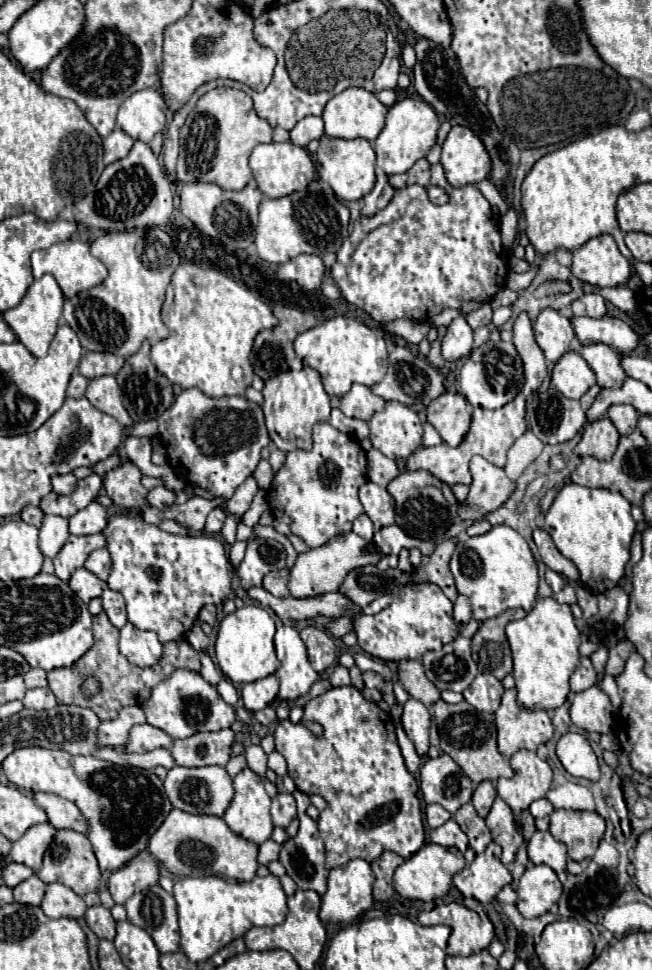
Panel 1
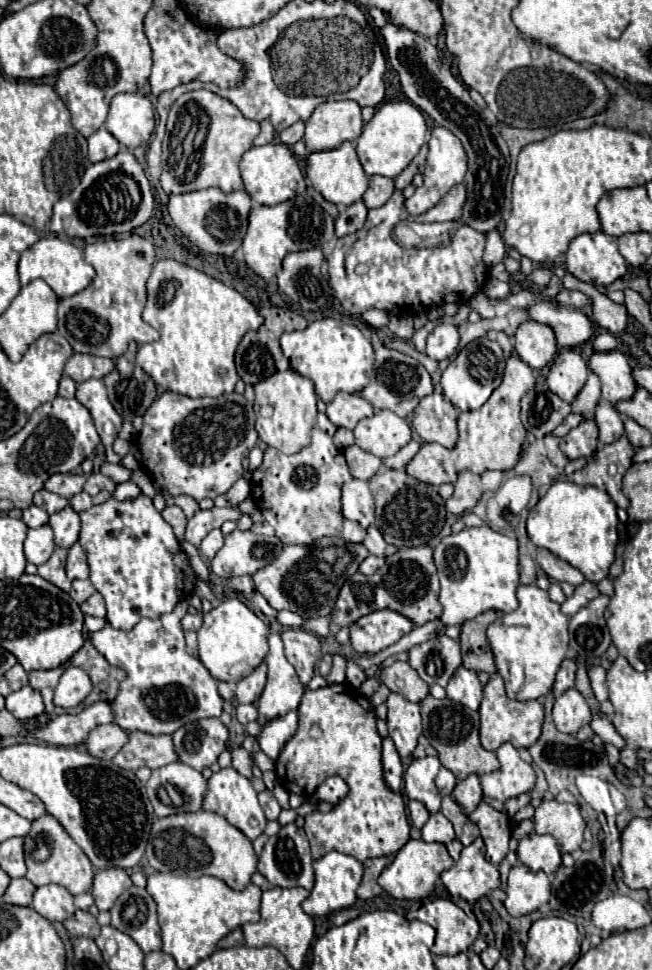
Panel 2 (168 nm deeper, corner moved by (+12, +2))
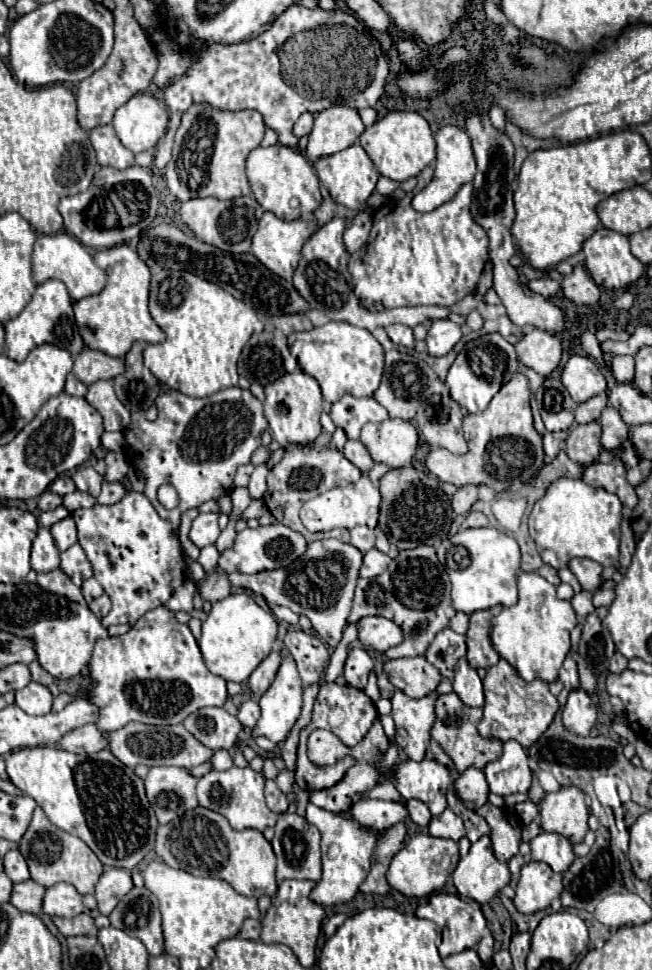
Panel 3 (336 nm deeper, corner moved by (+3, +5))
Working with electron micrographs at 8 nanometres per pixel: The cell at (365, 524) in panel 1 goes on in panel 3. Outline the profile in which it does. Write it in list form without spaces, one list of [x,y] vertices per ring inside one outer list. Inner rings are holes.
[[[367,525],[353,527],[353,529],[351,529],[351,543],[353,543],[359,551],[367,553],[369,549],[375,547],[375,533],[373,533],[373,529],[369,529]]]

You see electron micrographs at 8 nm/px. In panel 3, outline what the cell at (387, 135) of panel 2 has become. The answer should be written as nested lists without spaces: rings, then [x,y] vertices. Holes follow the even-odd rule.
[[[389,111],[383,119],[367,127],[359,139],[377,171],[393,181],[417,177],[435,159],[435,139],[429,123],[417,111]]]

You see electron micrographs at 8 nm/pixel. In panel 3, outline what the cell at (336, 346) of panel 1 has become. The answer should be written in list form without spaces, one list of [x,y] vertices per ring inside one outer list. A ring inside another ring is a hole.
[[[329,321],[323,327],[295,333],[291,341],[303,341],[297,361],[305,373],[319,381],[325,401],[335,403],[345,393],[351,393],[353,397],[371,397],[379,387],[383,375],[383,347],[367,329],[345,321]]]

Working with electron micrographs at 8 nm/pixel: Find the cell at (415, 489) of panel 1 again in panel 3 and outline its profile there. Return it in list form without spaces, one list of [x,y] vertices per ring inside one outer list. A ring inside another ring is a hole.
[[[401,467],[385,473],[379,481],[381,491],[381,517],[379,527],[389,537],[389,543],[397,545],[399,551],[415,549],[417,545],[439,547],[441,539],[449,533],[453,509],[449,497],[441,489],[435,475],[417,471],[415,467]]]

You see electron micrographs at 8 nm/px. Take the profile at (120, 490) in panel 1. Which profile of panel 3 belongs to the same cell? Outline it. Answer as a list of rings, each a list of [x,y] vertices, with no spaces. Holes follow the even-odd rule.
[[[81,467],[71,477],[73,477],[79,491],[85,491],[85,493],[89,493],[93,497],[97,497],[101,493],[103,475],[99,475],[93,467]]]

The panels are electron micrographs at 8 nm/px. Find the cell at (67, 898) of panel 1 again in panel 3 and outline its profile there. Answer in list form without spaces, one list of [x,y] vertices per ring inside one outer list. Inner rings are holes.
[[[57,883],[45,891],[43,911],[51,917],[75,917],[85,911],[83,895],[69,883]]]

